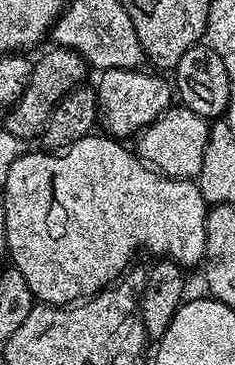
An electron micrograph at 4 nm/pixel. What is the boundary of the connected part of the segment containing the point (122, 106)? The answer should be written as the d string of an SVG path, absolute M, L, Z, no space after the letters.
M144 68L115 70L106 69L95 82L97 91L97 125L102 134L114 139L133 139L155 119L170 108L175 93L156 72L144 73Z

